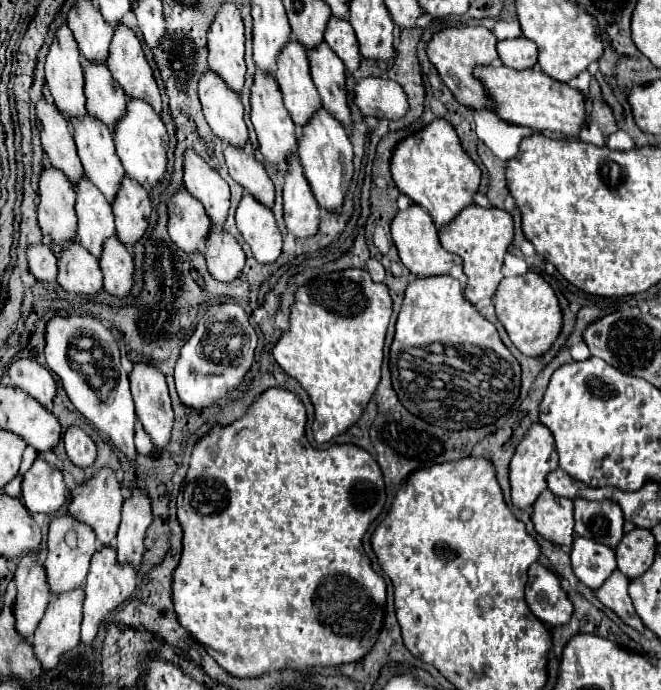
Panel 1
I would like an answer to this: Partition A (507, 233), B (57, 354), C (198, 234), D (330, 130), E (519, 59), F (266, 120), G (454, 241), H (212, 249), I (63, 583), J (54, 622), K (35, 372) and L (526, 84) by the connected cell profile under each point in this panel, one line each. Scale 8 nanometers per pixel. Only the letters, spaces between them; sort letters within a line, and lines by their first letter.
A G
B
C
D
E
F
H
I
J
K
L

